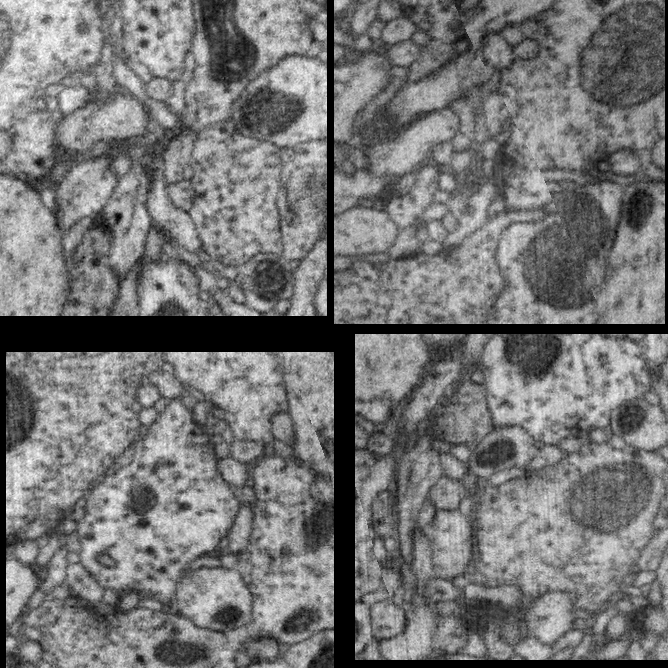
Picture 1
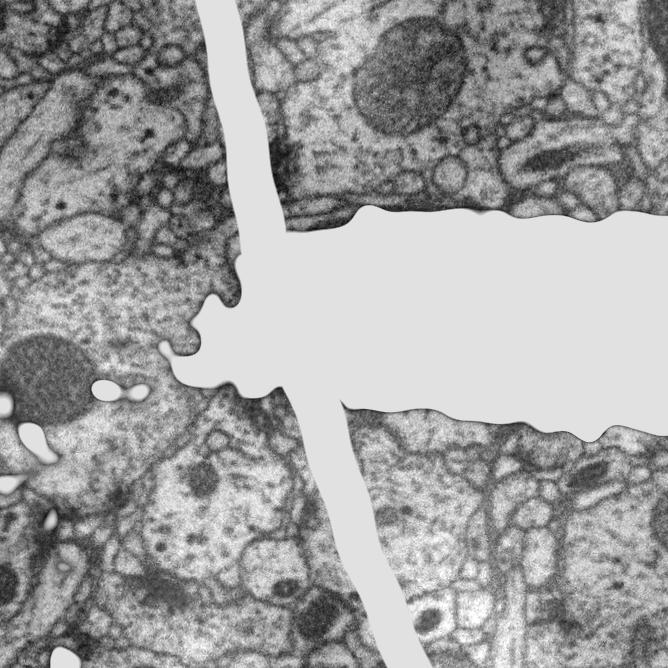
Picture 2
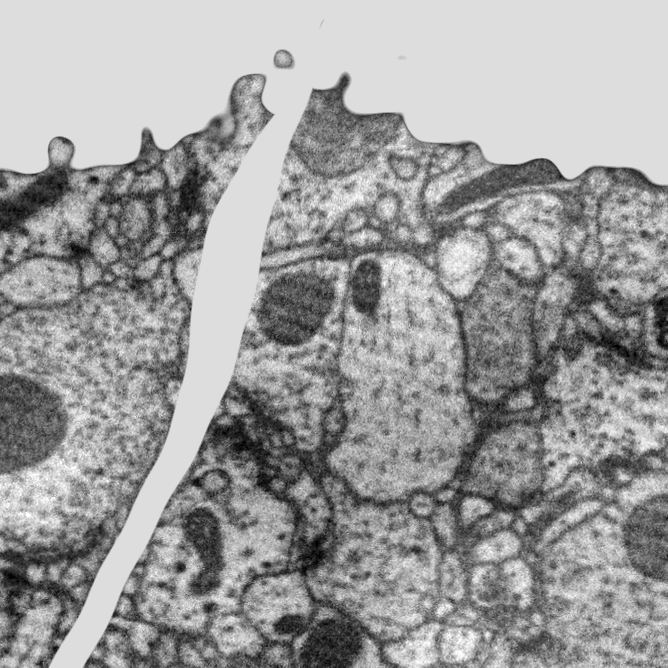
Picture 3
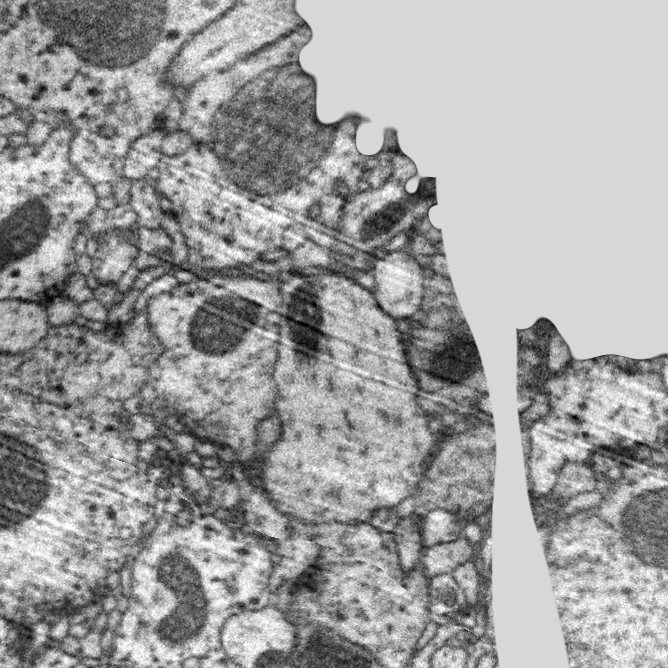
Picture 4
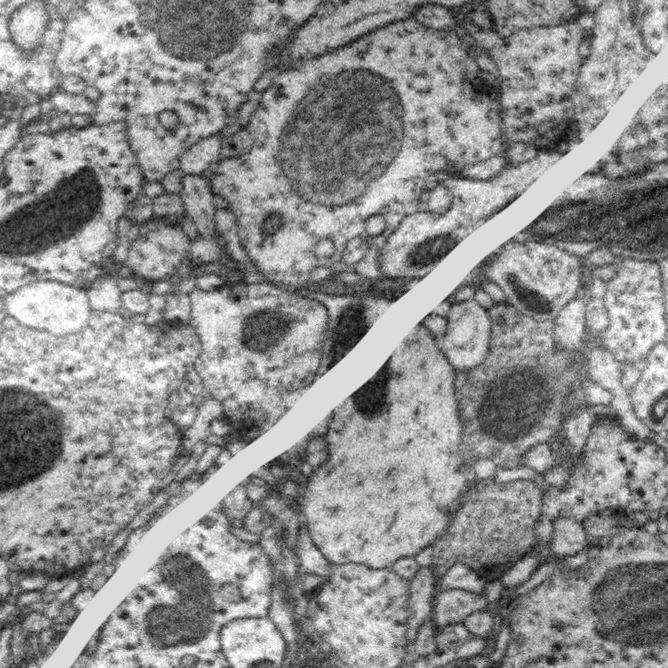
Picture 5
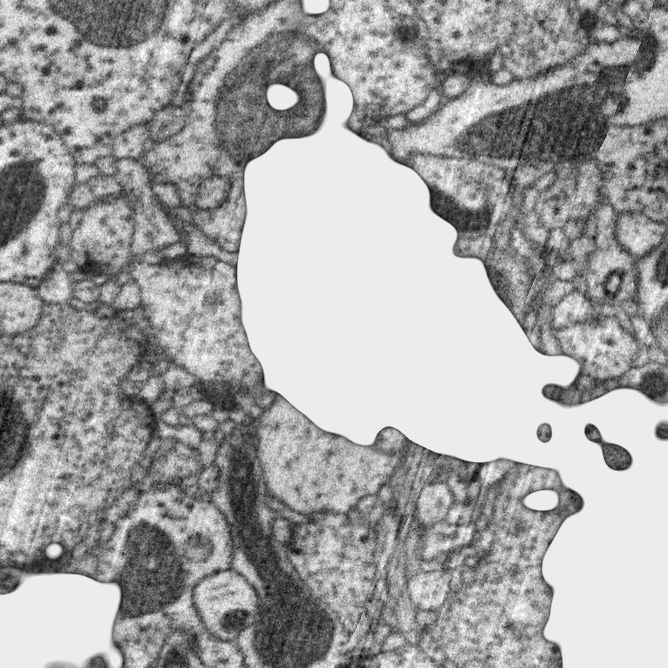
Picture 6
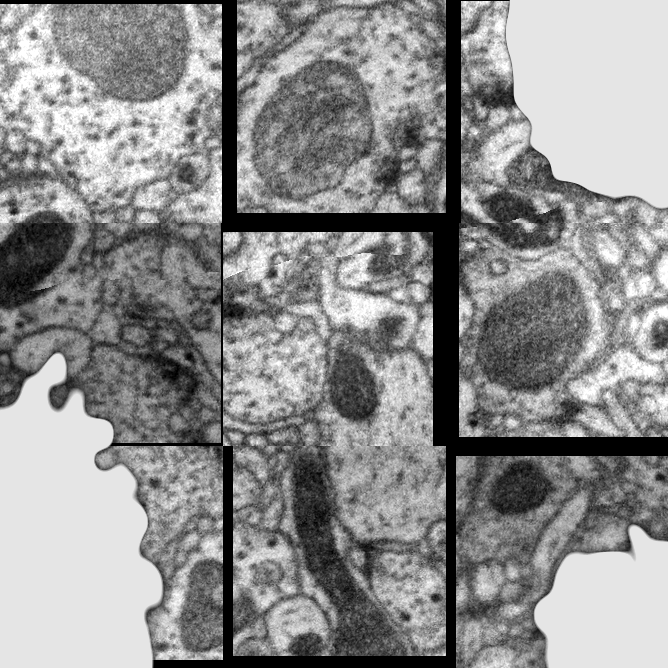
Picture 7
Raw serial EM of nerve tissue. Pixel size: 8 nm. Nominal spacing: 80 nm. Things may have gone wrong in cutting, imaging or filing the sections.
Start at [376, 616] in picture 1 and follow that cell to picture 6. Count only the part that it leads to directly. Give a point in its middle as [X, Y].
[429, 592]

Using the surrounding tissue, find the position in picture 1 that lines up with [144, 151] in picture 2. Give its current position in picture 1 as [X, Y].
[412, 149]

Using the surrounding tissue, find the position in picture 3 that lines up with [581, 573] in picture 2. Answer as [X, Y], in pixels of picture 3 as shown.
[569, 601]

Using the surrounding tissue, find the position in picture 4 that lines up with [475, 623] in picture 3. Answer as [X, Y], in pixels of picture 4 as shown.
[459, 642]

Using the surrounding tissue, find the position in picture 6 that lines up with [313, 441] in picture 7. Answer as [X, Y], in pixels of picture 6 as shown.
[269, 396]

